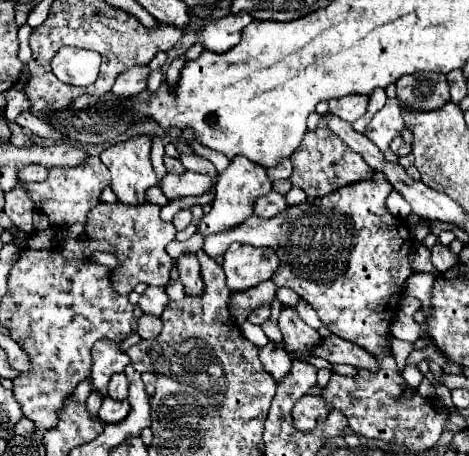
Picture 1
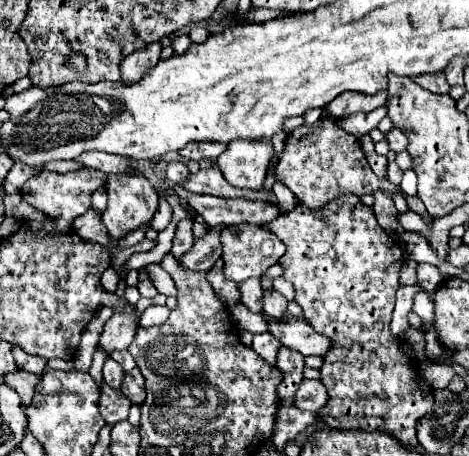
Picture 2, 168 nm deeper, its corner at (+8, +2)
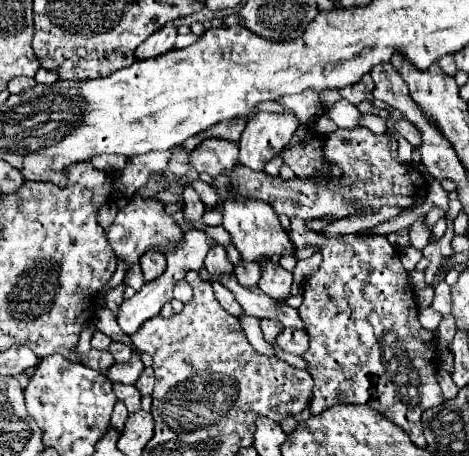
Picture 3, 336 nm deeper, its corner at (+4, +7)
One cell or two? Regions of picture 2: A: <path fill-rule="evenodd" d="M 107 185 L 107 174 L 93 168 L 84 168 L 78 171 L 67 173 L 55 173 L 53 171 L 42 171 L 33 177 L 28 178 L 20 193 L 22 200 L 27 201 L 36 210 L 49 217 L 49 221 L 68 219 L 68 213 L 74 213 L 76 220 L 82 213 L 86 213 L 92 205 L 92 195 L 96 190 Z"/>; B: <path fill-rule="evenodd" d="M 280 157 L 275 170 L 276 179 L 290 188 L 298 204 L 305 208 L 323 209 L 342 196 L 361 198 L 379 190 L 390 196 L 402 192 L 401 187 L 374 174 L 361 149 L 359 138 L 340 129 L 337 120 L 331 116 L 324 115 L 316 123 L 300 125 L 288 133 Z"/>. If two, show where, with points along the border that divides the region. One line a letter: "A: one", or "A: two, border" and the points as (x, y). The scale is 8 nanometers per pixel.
A: one
B: one

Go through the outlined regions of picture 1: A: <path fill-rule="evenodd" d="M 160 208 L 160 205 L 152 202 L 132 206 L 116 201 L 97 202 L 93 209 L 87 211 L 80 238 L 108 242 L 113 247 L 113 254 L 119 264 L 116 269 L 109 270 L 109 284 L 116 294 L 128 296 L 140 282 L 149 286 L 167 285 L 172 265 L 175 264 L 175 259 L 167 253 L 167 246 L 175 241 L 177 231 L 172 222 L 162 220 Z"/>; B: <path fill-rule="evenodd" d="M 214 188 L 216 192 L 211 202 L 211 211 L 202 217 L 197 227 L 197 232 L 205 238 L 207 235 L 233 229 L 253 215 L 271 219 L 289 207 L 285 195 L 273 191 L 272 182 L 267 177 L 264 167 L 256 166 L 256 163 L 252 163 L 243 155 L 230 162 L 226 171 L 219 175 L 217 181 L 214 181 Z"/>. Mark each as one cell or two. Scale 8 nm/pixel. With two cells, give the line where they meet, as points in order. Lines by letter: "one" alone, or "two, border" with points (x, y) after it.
A: one
B: two, border (272, 191), (270, 190), (263, 194), (255, 201), (253, 207), (254, 214)

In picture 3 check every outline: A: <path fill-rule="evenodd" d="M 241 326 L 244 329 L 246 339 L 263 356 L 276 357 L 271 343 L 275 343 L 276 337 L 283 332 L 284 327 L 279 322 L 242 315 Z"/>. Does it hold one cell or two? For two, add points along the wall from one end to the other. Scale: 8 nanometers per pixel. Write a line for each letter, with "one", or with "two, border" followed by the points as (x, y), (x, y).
A: two, border (261, 320), (259, 326), (262, 336), (270, 343)

